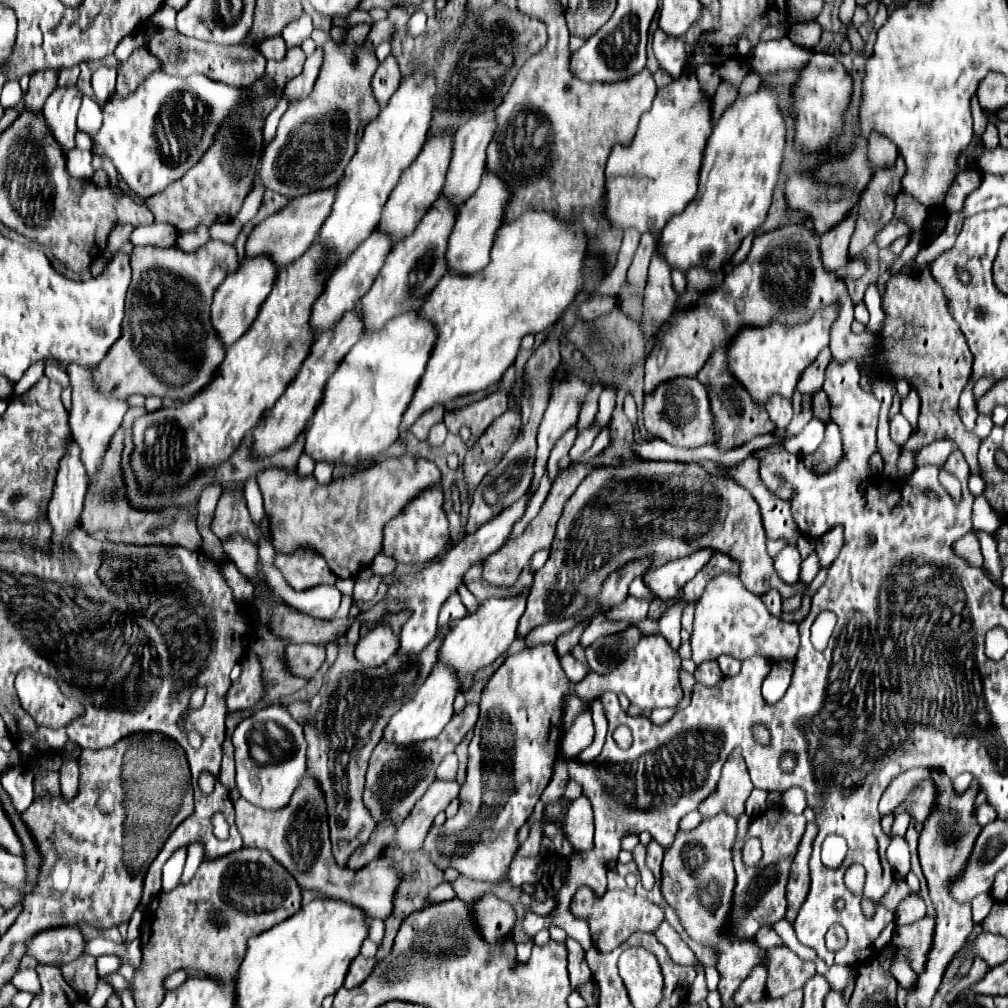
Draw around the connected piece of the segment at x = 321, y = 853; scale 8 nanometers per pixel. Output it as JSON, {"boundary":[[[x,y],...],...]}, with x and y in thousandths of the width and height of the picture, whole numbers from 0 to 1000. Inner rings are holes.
{"boundary":[[[304,766],[300,778],[292,786],[288,798],[280,804],[266,806],[260,802],[252,802],[242,792],[232,796],[234,802],[234,821],[242,833],[242,839],[254,839],[258,843],[264,843],[270,847],[274,855],[278,855],[300,881],[313,883],[319,889],[325,891],[337,891],[351,899],[357,899],[363,907],[371,911],[385,911],[391,903],[391,889],[395,885],[399,865],[393,855],[387,855],[385,851],[371,851],[367,857],[363,857],[355,865],[341,863],[333,857],[329,843],[327,843],[327,829],[325,829],[325,812],[323,812],[323,796],[315,782],[315,778],[310,774],[310,770]]]}

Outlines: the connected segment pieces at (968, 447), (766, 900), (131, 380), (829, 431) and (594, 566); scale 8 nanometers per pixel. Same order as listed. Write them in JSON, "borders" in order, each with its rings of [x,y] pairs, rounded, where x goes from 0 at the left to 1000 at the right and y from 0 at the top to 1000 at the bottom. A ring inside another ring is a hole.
{"borders":[[[[919,264],[911,278],[905,276],[901,268],[887,272],[879,284],[875,306],[879,317],[873,331],[873,361],[883,371],[883,375],[887,375],[887,379],[899,375],[913,389],[913,413],[919,413],[919,419],[911,419],[911,427],[901,435],[899,442],[893,442],[891,476],[901,474],[901,470],[909,464],[909,450],[927,437],[948,437],[956,448],[962,468],[972,470],[968,454],[972,437],[954,423],[950,413],[950,395],[964,371],[964,351],[954,329],[950,327],[950,321],[942,313],[935,286],[923,274],[923,266]]],[[[762,802],[754,808],[750,808],[744,813],[744,821],[742,821],[742,829],[750,829],[756,835],[756,853],[750,859],[738,859],[736,855],[736,847],[728,845],[728,861],[730,861],[730,881],[728,881],[728,901],[726,901],[726,927],[730,931],[748,931],[748,927],[752,925],[752,921],[756,919],[766,919],[768,915],[776,913],[780,907],[780,875],[782,875],[782,865],[784,865],[784,857],[788,853],[788,847],[792,843],[794,831],[798,827],[798,819],[800,819],[800,812],[798,810],[790,810],[786,806],[782,806],[780,802]]],[[[208,238],[198,248],[185,252],[177,244],[153,246],[139,244],[129,252],[131,282],[125,294],[125,315],[121,319],[121,335],[109,345],[107,353],[93,363],[93,383],[107,395],[125,395],[129,391],[188,397],[198,383],[206,383],[212,367],[224,355],[224,347],[208,319],[208,302],[220,278],[232,270],[236,262],[234,246],[216,238]]],[[[821,419],[817,438],[812,442],[808,450],[798,454],[798,460],[802,466],[810,470],[817,470],[823,464],[827,464],[833,454],[835,454],[835,433],[833,433],[831,423],[827,419]]],[[[629,454],[615,462],[589,466],[562,498],[548,538],[548,550],[530,569],[522,607],[516,613],[514,633],[522,633],[528,623],[542,619],[544,615],[554,617],[569,611],[579,603],[583,593],[593,591],[601,571],[623,556],[641,550],[647,550],[649,554],[657,552],[657,556],[649,556],[649,563],[653,563],[661,556],[675,554],[675,540],[692,544],[690,536],[694,532],[698,532],[700,544],[716,548],[734,560],[732,573],[746,589],[756,591],[770,583],[776,592],[782,593],[800,587],[800,580],[781,580],[768,567],[766,554],[760,548],[756,510],[740,484],[718,474],[708,474],[692,460],[665,468],[663,458],[635,458]],[[633,496],[645,498],[643,508],[637,514],[625,516],[619,526],[619,500],[633,500]],[[685,538],[688,538],[688,542]],[[657,544],[663,544],[661,552],[665,554],[659,554]]]]}

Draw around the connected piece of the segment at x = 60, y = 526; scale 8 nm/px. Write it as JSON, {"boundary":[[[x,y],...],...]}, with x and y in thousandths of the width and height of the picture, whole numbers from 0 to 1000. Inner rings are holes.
{"boundary":[[[69,431],[69,438],[65,438],[65,450],[58,462],[58,470],[54,476],[54,490],[48,502],[48,516],[54,524],[54,536],[62,538],[62,534],[77,522],[77,512],[81,508],[81,498],[85,490],[85,466],[79,456],[77,440]]]}

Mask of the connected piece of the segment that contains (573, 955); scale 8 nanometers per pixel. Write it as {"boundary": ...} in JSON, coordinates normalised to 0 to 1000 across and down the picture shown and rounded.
{"boundary":[[[562,931],[562,940],[563,940],[563,964],[565,964],[565,974],[567,974],[567,982],[571,982],[573,978],[581,976],[587,972],[585,960],[581,956],[581,948],[577,938],[573,938],[573,935],[569,935],[567,931]]]}

